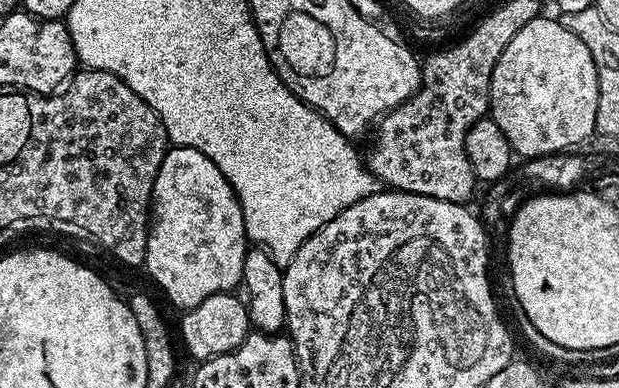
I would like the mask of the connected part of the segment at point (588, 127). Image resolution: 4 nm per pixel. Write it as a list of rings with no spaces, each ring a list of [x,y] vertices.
[[[541,16],[530,20],[526,28],[506,44],[506,52],[494,68],[490,84],[490,116],[502,128],[506,140],[512,146],[513,155],[521,159],[540,158],[543,154],[559,154],[571,151],[579,144],[587,143],[596,133],[598,112],[598,72],[590,56],[590,48],[570,32],[555,17]]]

